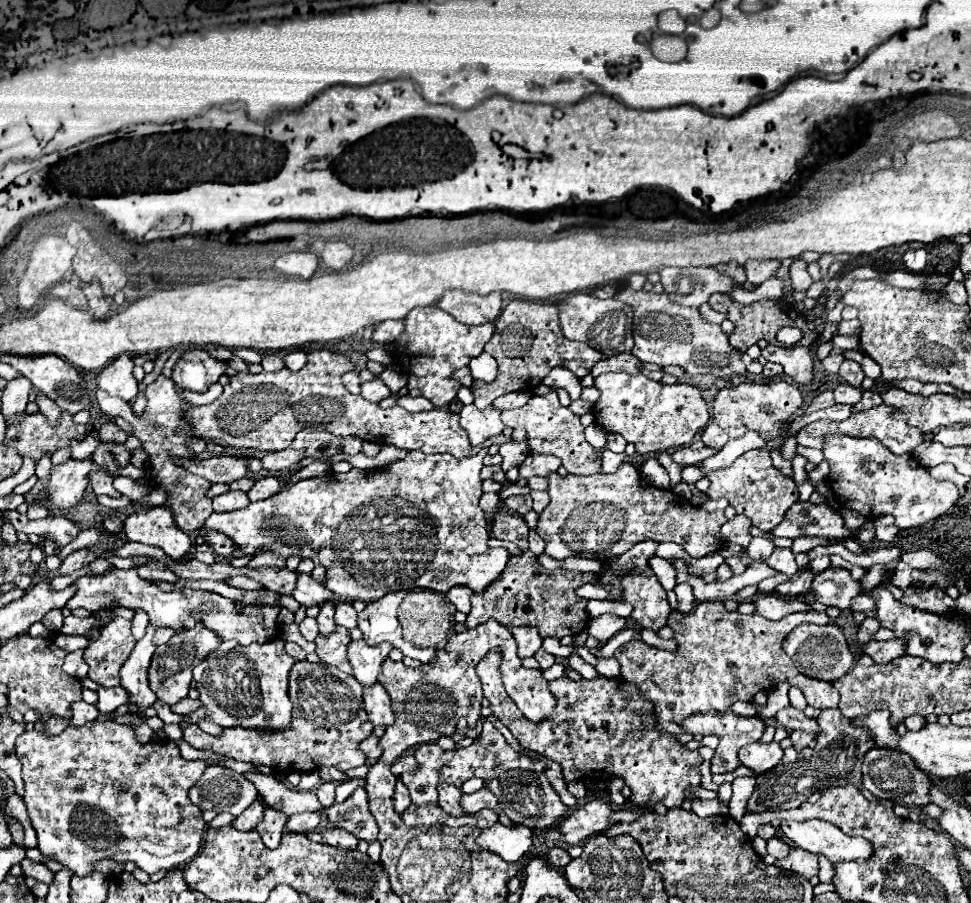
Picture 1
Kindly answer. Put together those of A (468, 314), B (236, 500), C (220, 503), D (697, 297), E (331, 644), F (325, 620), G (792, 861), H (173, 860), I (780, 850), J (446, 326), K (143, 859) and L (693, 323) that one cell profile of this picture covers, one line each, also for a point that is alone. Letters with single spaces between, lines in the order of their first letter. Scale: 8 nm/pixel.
A
B C
D
E
F
G
H K
I
J
L

